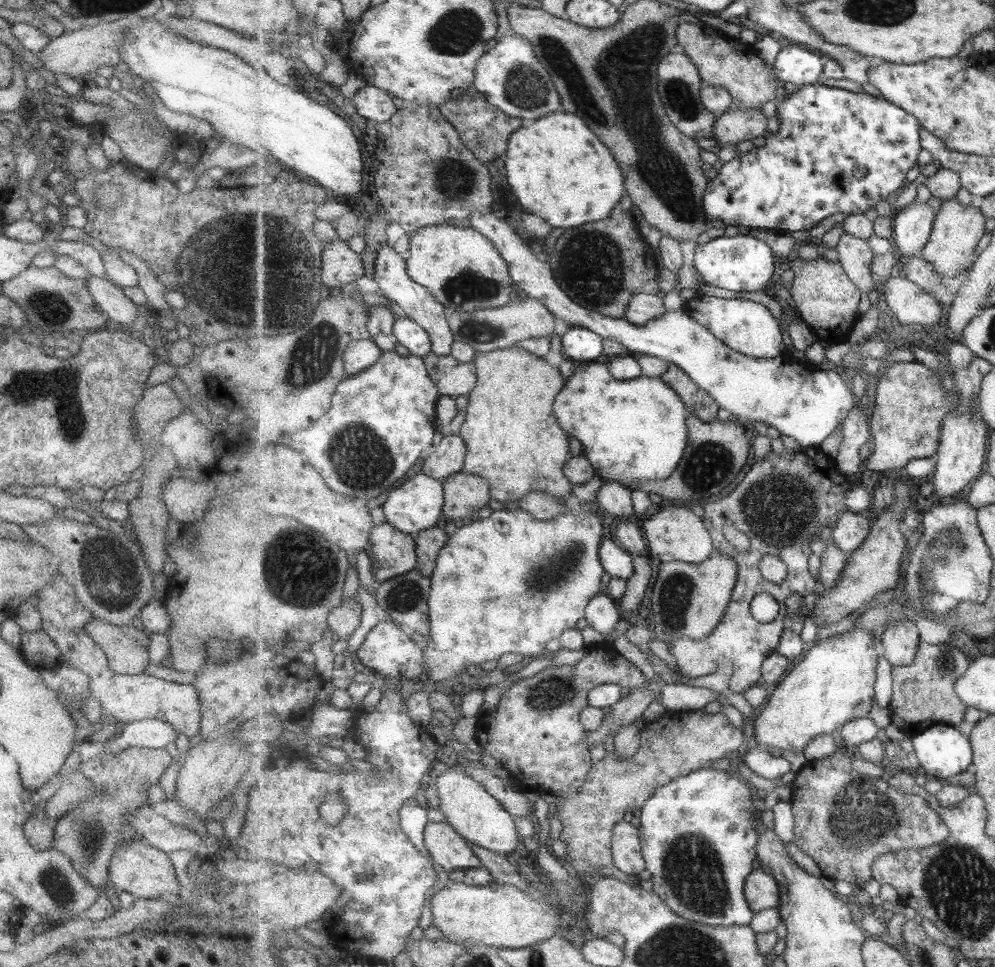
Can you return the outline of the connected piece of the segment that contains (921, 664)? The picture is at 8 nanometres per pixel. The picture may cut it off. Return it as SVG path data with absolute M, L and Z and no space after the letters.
M920 641L918 656L909 666L894 666L893 698L888 706L892 722L910 738L921 734L936 724L961 726L965 718L965 704L955 690L959 678L966 674L971 658L955 648L953 642L929 644Z

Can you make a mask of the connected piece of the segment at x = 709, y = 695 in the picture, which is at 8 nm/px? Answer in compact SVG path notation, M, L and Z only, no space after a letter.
M665 682L662 688L661 704L671 711L697 711L702 710L709 702L724 702L723 695L715 696L715 691L698 686L681 684L678 682Z

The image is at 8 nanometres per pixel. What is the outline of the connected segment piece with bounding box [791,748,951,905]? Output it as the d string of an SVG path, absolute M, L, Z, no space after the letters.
M849 748L838 750L831 756L827 756L822 759L817 759L808 762L799 772L798 777L795 779L792 789L792 808L794 811L795 819L795 839L793 843L809 857L811 857L817 866L820 868L822 875L832 881L845 880L853 886L853 894L857 896L860 904L867 904L871 902L871 896L865 891L866 882L874 879L873 868L878 858L885 853L899 851L900 849L909 850L909 848L924 849L932 847L935 844L941 844L949 838L951 830L947 826L943 818L939 816L939 813L930 806L930 802L918 795L909 795L908 793L900 792L895 787L891 787L889 782L881 781L881 777L871 777L865 774L859 774L855 768L853 768L853 756L857 756L854 750Z

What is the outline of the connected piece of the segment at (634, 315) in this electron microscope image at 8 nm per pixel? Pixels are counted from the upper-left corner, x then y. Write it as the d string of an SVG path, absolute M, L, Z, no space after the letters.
M641 293L631 299L625 318L635 326L645 326L653 320L662 318L667 313L663 295Z

